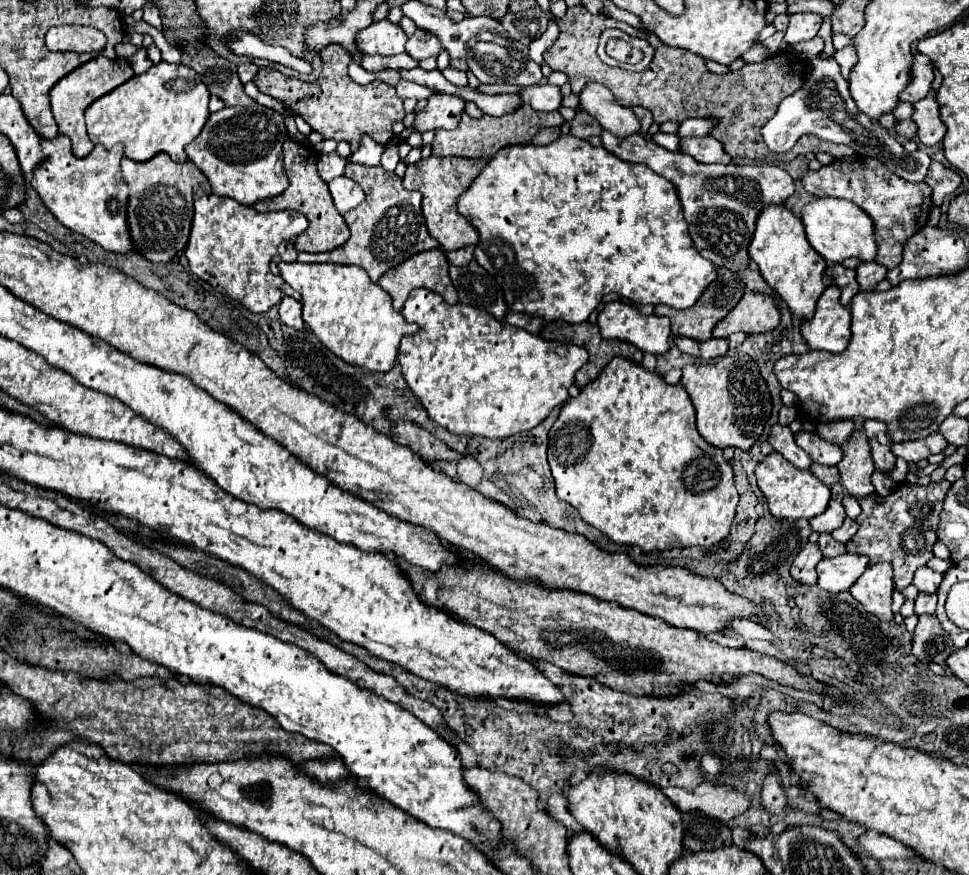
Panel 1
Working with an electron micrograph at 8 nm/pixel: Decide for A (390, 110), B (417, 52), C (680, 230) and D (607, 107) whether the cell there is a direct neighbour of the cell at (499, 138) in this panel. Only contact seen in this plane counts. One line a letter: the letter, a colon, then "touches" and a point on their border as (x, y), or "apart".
A: apart
B: apart
C: touches (505, 146)
D: apart

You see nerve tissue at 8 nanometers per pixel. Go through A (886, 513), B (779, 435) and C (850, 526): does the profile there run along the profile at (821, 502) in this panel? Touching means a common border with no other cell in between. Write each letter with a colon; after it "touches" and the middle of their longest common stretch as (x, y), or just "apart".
A: apart
B: touches (790, 462)
C: apart

